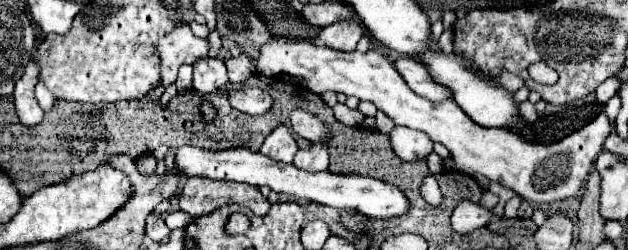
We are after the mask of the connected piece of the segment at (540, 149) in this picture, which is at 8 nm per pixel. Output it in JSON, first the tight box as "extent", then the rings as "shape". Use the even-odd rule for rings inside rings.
{"extent":[256,37,610,205],"shape":[[[272,37],[270,43],[262,45],[256,67],[258,73],[268,77],[276,77],[280,73],[302,77],[306,81],[304,85],[318,95],[324,91],[336,91],[360,101],[370,101],[396,125],[418,129],[432,141],[444,143],[458,171],[468,175],[484,175],[536,205],[576,195],[590,175],[596,157],[602,151],[604,139],[610,133],[610,121],[604,111],[580,131],[552,145],[526,143],[512,131],[480,127],[452,99],[434,103],[416,95],[394,69],[394,65],[378,51],[342,53],[330,47],[318,47],[310,41],[288,41],[282,37]]]}

